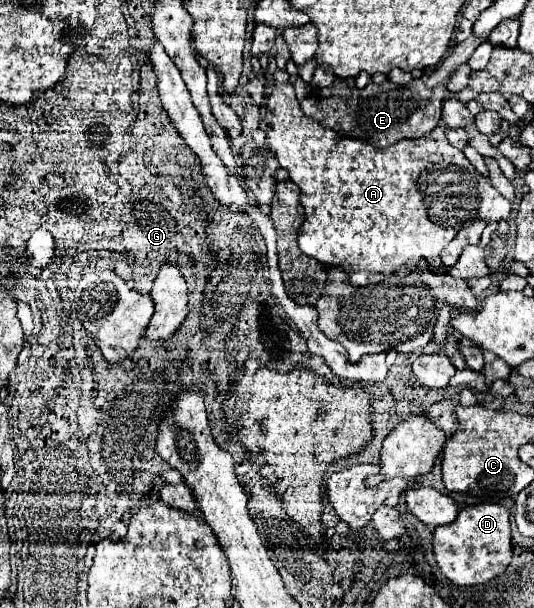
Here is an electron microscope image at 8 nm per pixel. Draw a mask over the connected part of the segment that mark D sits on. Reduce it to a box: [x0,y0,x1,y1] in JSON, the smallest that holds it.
[434,504,512,586]

